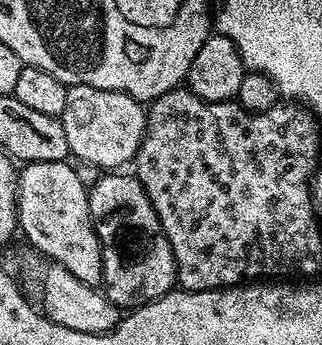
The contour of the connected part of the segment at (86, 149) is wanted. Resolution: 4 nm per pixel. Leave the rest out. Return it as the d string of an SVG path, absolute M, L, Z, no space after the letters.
M87 84L70 86L67 104L60 120L63 132L67 132L69 153L75 159L89 166L98 166L98 171L113 172L134 161L137 149L145 135L147 110L142 103L135 101L123 92L111 92L103 88L91 88Z

